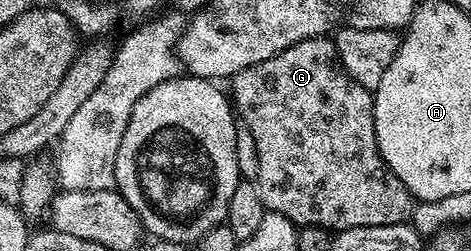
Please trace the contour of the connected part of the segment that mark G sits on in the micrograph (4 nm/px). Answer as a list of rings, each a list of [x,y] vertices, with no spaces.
[[[323,36],[300,40],[296,44],[284,48],[284,52],[280,52],[260,64],[252,64],[248,68],[244,68],[240,73],[234,75],[232,85],[234,85],[232,102],[236,107],[237,117],[241,119],[244,126],[244,121],[246,121],[246,126],[250,129],[250,138],[254,141],[254,154],[258,157],[256,185],[260,192],[260,200],[266,205],[269,213],[284,216],[288,220],[292,220],[294,225],[299,228],[304,226],[322,226],[325,230],[331,232],[352,228],[353,226],[387,226],[388,224],[409,223],[411,221],[411,214],[416,205],[416,199],[410,193],[409,188],[386,167],[386,162],[382,158],[382,153],[376,140],[376,128],[374,127],[373,93],[366,90],[345,73],[338,60],[337,49],[329,37]]]

